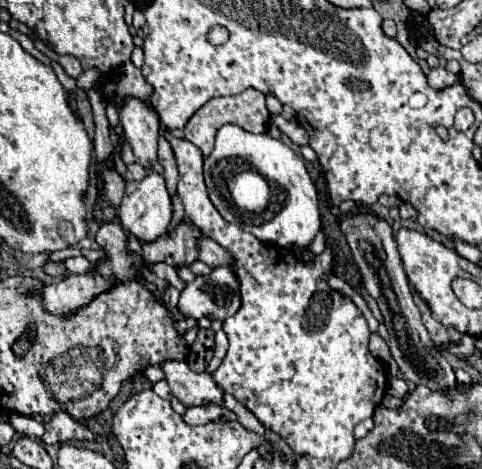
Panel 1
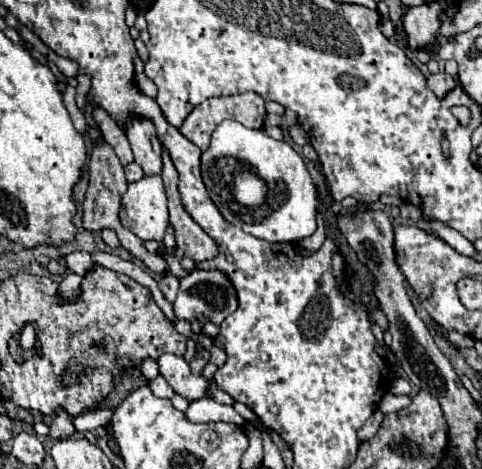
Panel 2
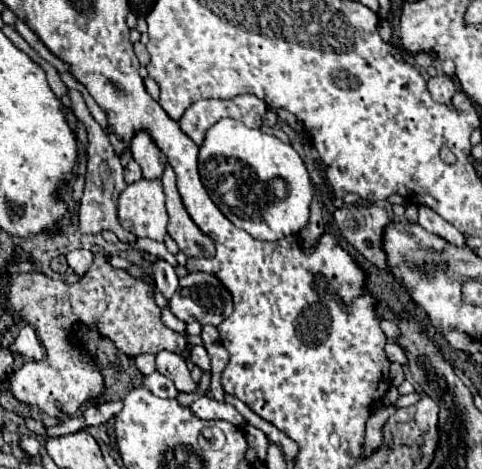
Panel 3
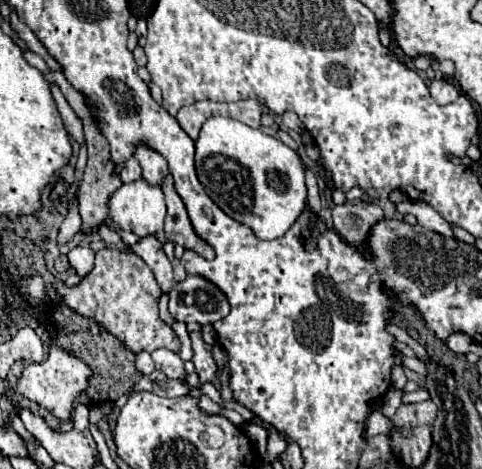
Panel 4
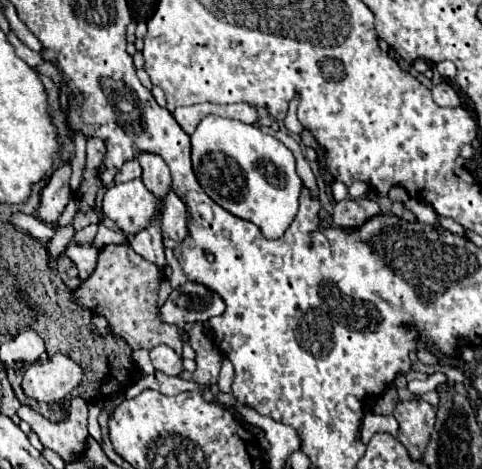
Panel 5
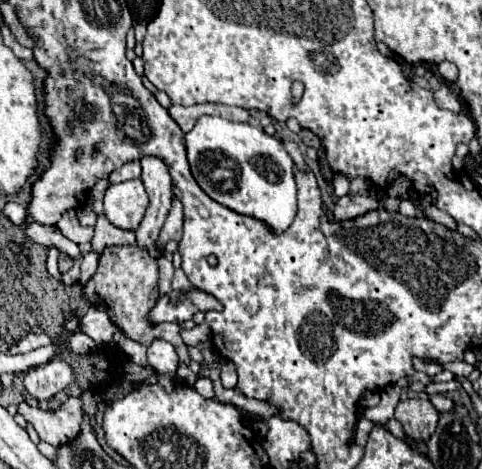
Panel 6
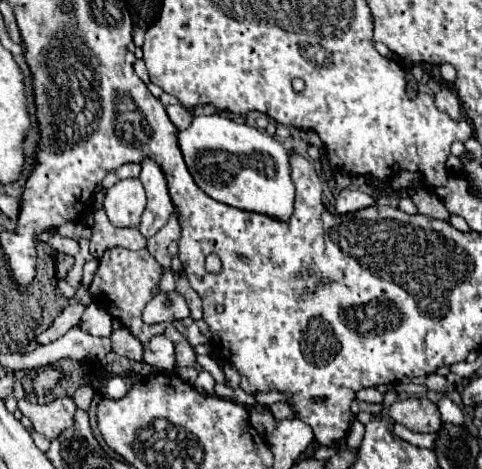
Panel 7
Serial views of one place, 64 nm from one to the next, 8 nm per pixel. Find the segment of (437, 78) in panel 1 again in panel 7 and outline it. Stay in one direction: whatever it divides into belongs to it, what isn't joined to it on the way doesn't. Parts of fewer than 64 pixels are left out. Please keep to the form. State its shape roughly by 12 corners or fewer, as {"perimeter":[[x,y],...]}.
{"perimeter":[[450,88],[436,94],[436,106],[452,120],[462,120],[458,96]]}

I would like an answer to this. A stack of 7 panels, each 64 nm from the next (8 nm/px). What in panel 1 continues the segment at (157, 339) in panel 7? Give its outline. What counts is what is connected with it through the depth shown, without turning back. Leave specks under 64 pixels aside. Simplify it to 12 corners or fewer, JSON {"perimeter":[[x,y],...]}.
{"perimeter":[[164,362],[166,382],[186,408],[224,406],[224,392],[208,372]]}

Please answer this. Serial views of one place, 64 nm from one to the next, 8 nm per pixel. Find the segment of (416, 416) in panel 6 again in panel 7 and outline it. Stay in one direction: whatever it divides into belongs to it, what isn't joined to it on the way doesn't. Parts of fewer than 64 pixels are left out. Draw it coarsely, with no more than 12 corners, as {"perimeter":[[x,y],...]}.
{"perimeter":[[426,396],[398,400],[390,418],[420,434],[438,432],[436,404]]}

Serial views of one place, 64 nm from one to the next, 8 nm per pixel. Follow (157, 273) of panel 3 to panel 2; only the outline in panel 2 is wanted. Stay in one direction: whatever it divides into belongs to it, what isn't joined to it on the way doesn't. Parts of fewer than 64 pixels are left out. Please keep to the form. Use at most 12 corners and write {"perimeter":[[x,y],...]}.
{"perimeter":[[164,274],[160,290],[168,302],[174,302],[178,278]]}

